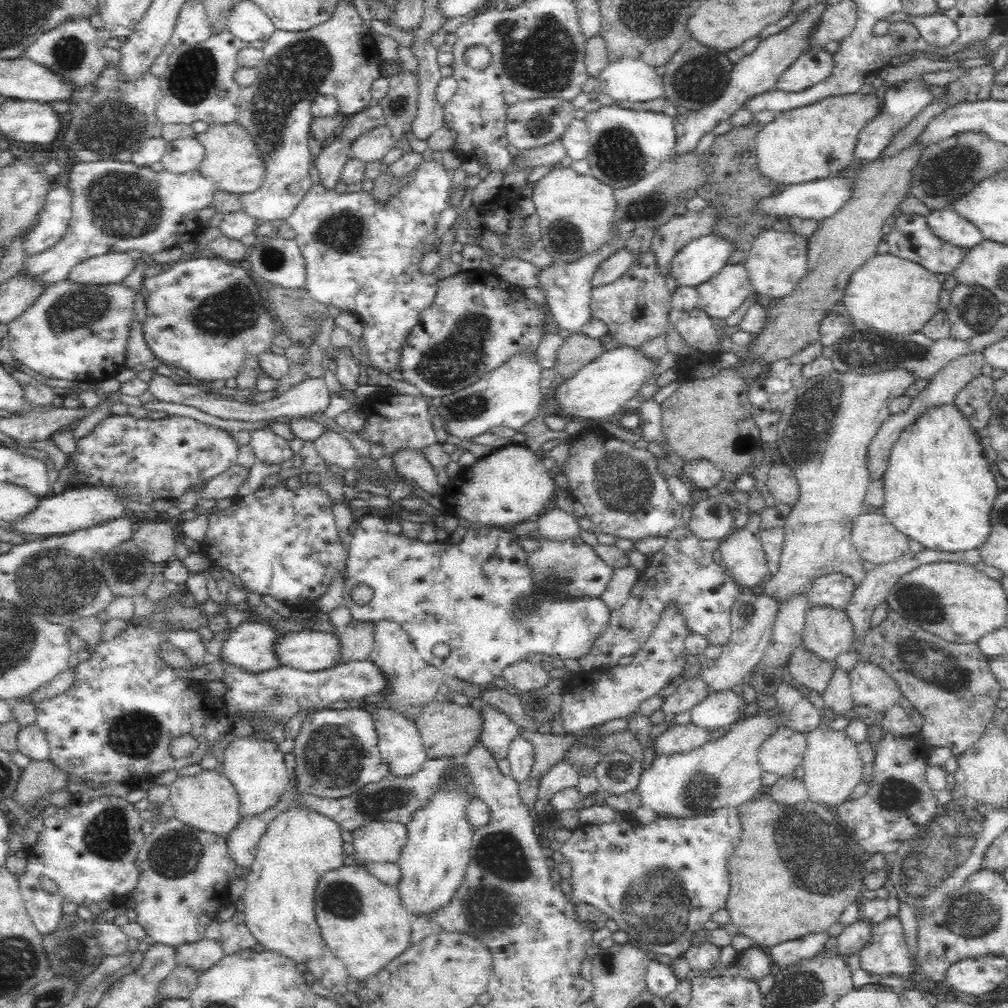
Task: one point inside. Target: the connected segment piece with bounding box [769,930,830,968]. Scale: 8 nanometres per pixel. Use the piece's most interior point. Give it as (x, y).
(784, 954)

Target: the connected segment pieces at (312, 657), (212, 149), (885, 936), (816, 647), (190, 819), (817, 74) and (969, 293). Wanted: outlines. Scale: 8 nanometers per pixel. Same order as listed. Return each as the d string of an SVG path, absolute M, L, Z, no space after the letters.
M289 631L272 638L272 657L276 666L318 672L334 665L338 640L334 634L322 631Z
M237 123L209 125L207 130L198 134L195 139L205 152L204 160L197 171L206 181L212 182L216 189L239 195L252 192L260 186L262 174L264 174L262 161L258 157L252 137Z
M889 915L873 925L871 939L859 952L861 968L870 973L912 972L912 961L904 941L900 917Z
M809 606L804 614L803 643L820 658L834 661L841 652L851 649L855 638L854 623L847 607Z
M220 768L202 769L195 775L182 772L176 782L171 782L167 787L169 800L176 811L175 817L197 830L224 836L230 833L242 818L237 788Z
M811 48L799 56L778 78L773 90L799 93L824 80L832 70L832 55L824 48Z
M958 283L950 293L950 304L946 306L951 337L954 339L973 338L1000 316L998 297L980 284Z

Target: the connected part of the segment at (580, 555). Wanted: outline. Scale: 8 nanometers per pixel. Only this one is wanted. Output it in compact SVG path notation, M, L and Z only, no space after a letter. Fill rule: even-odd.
M533 531L528 537L536 538L538 542L536 550L526 552L524 558L530 583L534 587L532 593L540 593L552 601L570 601L582 597L598 598L606 592L617 568L604 562L594 547L589 546L579 535L562 539L546 538Z

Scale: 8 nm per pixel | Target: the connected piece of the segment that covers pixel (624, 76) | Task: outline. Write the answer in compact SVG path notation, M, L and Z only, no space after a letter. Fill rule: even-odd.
M624 57L609 62L597 83L601 92L618 102L646 102L663 96L663 76L638 59Z

